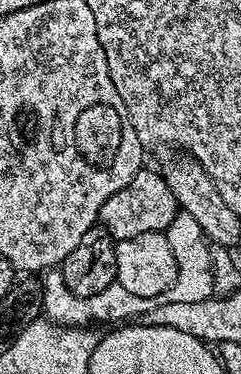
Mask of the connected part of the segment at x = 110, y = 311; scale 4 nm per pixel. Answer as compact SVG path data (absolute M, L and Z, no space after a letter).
M184 210L176 211L173 223L164 231L169 240L169 248L177 259L177 279L158 296L133 296L126 291L120 282L114 282L93 296L79 297L69 291L65 284L62 271L51 270L42 277L43 311L44 315L56 325L86 327L91 322L111 322L107 324L121 324L128 320L135 320L144 314L161 308L166 304L193 304L194 301L207 300L214 297L214 272L212 270L212 256L210 243L201 232L201 226L196 219Z

